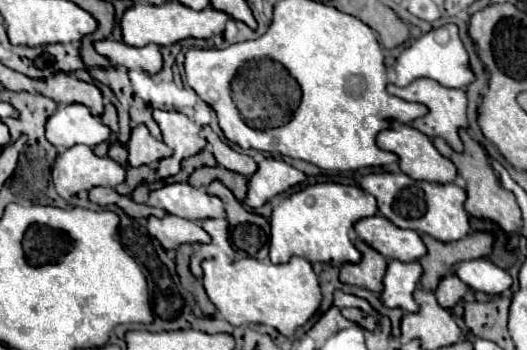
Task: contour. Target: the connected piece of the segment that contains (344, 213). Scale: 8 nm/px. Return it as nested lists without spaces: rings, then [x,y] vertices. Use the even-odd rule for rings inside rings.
[[[316,183],[298,193],[292,193],[278,205],[270,219],[270,261],[288,263],[298,255],[310,263],[358,263],[360,251],[352,245],[348,229],[364,217],[376,215],[376,199],[354,185]]]

